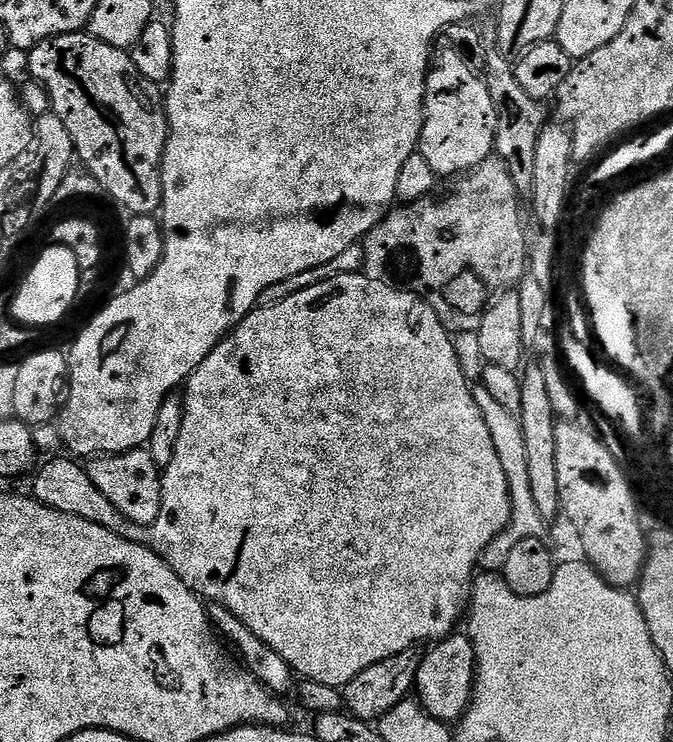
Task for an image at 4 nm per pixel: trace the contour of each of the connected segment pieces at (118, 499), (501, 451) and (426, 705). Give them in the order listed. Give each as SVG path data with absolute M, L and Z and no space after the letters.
M147 447L135 448L129 452L101 454L89 459L86 464L91 482L94 482L103 497L116 506L130 522L155 524L162 510L162 470L154 462Z
M483 384L475 385L472 389L474 400L478 408L482 410L486 426L489 427L490 438L493 439L494 450L501 459L502 470L506 473L507 486L511 496L511 520L504 532L490 542L482 556L481 569L485 572L503 573L506 561L510 558L511 550L518 546L519 542L526 541L528 538L537 538L544 544L551 543L550 530L548 521L542 518L539 513L538 505L534 501L534 494L531 493L530 487L530 470L527 469L527 453L525 438L522 437L522 430L519 417L512 413L504 406L499 405Z
M453 634L445 636L424 652L424 660L418 666L414 692L419 699L420 707L426 709L436 720L456 722L472 703L472 687L475 684L476 655L472 639L466 634Z

